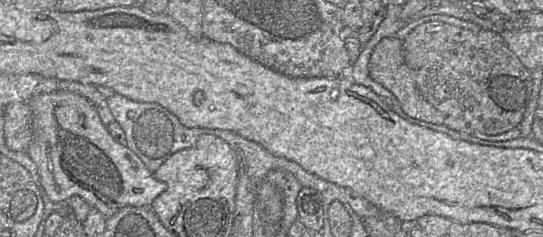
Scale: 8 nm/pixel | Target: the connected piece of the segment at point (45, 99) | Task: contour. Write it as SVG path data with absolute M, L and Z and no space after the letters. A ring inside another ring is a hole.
M57 91L36 95L29 105L33 138L27 153L38 168L41 188L53 203L67 202L77 195L109 219L127 206L150 207L167 189L127 146L112 138L96 108L85 97Z

